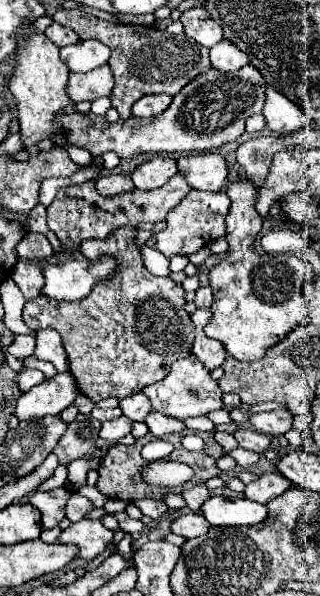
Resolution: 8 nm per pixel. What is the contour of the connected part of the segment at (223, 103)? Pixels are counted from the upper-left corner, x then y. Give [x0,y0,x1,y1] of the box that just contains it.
[57,65,267,159]

